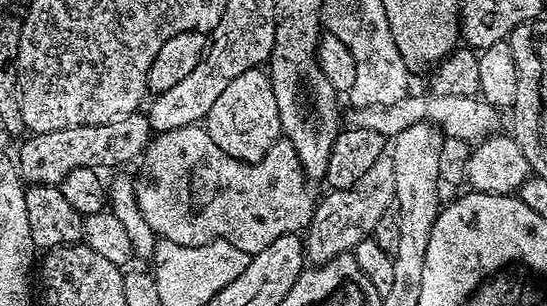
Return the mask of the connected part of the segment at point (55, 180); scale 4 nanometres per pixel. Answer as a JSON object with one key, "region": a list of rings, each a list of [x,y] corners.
{"region":[[[138,112],[120,122],[101,123],[97,126],[77,126],[68,130],[38,132],[26,137],[16,155],[16,165],[22,169],[28,185],[43,184],[58,187],[74,169],[93,168],[115,170],[140,159],[153,135],[150,117]]]}

